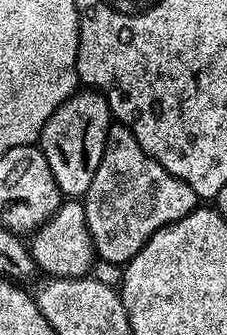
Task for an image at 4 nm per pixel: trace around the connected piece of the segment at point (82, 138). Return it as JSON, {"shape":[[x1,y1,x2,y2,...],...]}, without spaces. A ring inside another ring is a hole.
{"shape":[[77,91,73,93,42,127,38,147,50,163,54,183,58,183,61,194,68,199,80,199,88,192,94,171,102,163,102,151,106,147,108,128,114,124,108,101,99,91]]}

